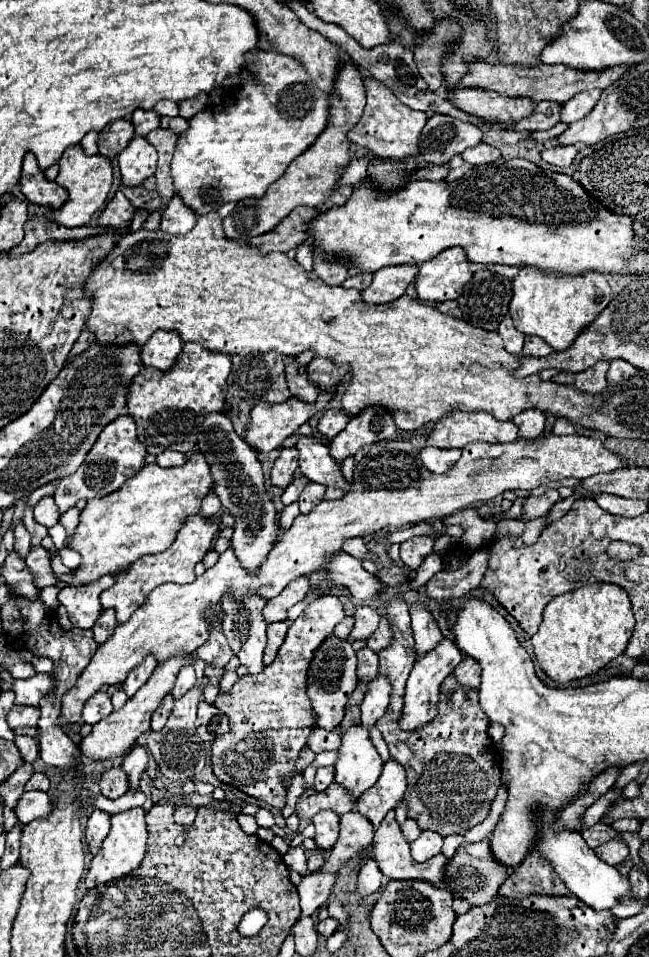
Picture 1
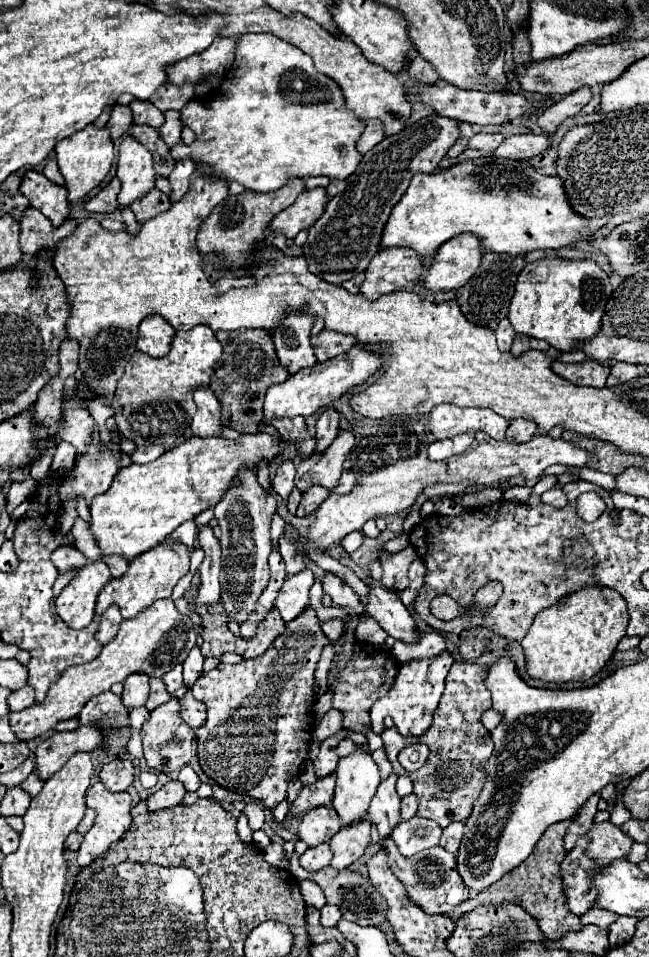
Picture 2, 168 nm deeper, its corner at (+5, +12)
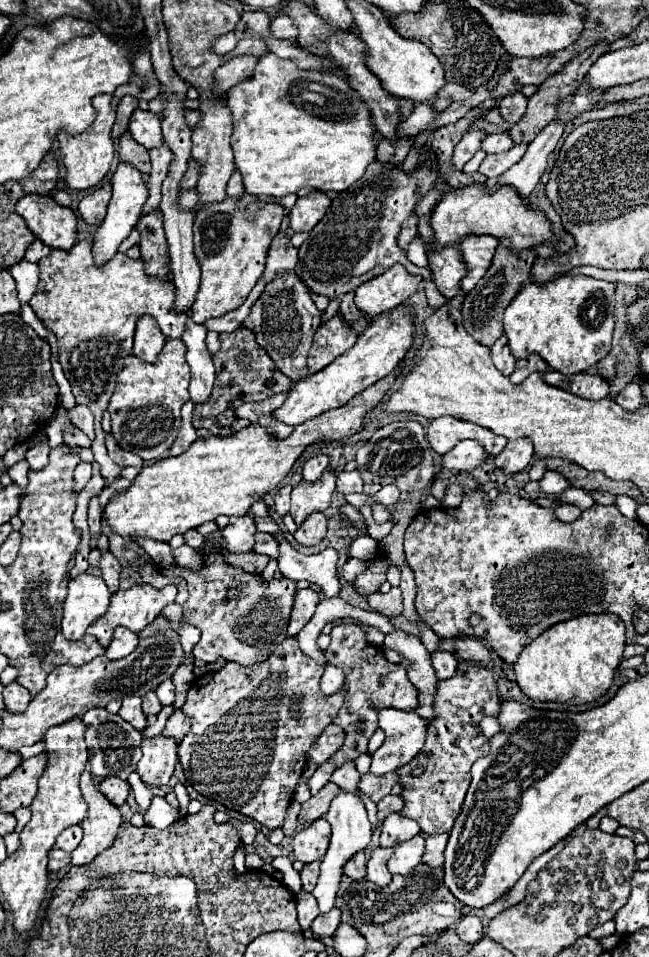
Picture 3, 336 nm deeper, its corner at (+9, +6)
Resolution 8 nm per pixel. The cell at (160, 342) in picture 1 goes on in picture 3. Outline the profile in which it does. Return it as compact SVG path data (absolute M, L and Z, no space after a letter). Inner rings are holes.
M140 316L134 334L134 354L144 362L154 362L164 342L166 336L160 332L156 320L152 316Z

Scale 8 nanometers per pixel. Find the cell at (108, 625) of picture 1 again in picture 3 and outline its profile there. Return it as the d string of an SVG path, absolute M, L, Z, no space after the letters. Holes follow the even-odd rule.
M116 628L114 632L114 640L112 644L106 648L106 656L110 660L120 660L124 656L128 656L130 652L134 652L138 646L138 634L130 632L128 628Z

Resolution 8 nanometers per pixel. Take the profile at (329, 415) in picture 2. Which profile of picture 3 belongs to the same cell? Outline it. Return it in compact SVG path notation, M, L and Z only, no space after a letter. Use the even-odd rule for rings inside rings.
M318 454L314 458L310 458L306 464L304 464L304 470L302 470L302 478L306 482L316 482L320 480L320 476L324 474L324 470L328 468L328 458Z

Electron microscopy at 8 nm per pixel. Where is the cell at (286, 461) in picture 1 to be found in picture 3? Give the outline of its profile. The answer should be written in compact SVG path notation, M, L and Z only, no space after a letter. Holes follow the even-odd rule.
M282 486L274 496L274 510L280 518L284 518L290 512L290 490L292 486Z

